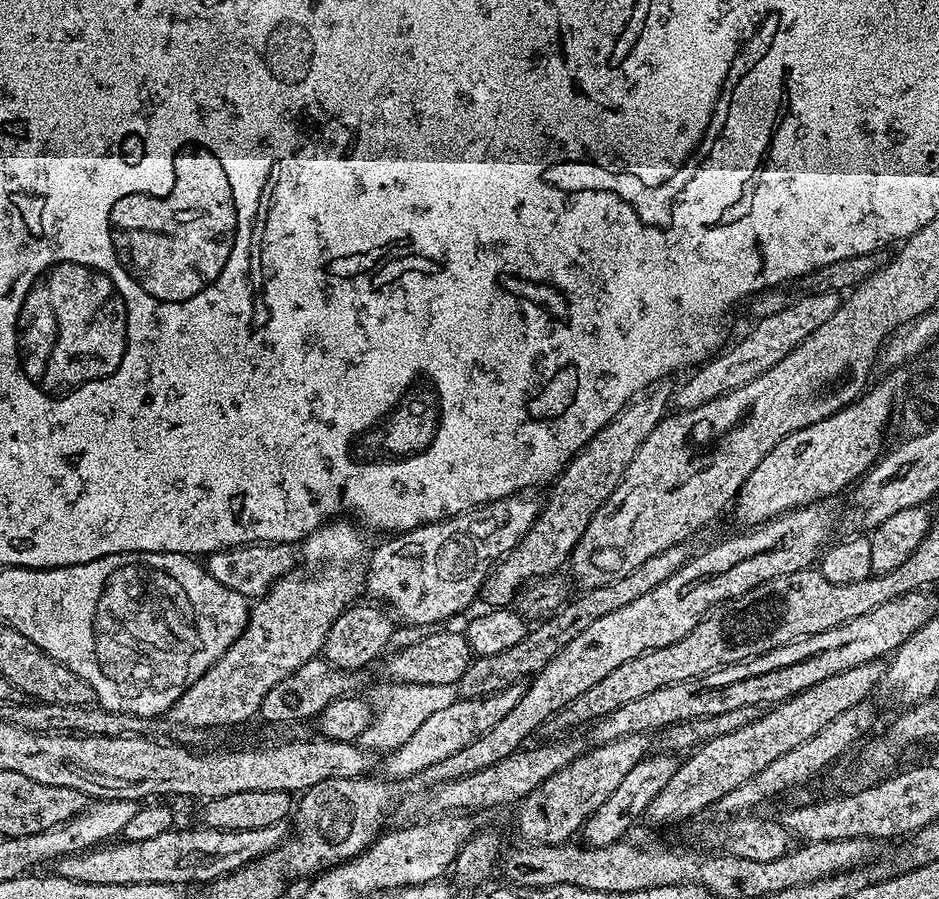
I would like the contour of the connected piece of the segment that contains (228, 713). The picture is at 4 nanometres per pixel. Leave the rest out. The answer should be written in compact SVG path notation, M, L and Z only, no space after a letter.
M337 518L322 525L316 532L311 532L302 542L302 560L308 563L308 569L282 577L265 596L251 605L246 626L230 650L226 650L226 654L222 654L222 658L218 658L218 662L214 662L214 666L210 666L210 670L206 670L206 674L202 674L202 678L198 678L198 682L194 682L194 686L190 686L190 690L186 690L186 694L182 694L182 698L168 708L166 716L172 719L173 725L221 730L231 724L244 724L259 713L262 698L266 698L270 689L278 686L286 674L298 670L298 666L317 659L323 653L326 634L330 634L334 618L357 603L359 596L356 595L363 593L366 588L370 543L355 523L347 522L352 523Z

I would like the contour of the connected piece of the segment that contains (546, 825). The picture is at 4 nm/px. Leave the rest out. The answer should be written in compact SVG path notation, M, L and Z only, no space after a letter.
M643 732L630 734L626 738L618 738L614 742L599 744L581 753L568 768L558 770L558 774L550 774L542 786L538 786L525 796L520 808L520 832L525 841L538 844L566 844L572 836L583 829L589 816L618 790L622 778L626 778L632 767L638 766L644 757L649 755L649 737Z

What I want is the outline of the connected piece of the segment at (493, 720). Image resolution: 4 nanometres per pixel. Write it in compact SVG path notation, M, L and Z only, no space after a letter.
M518 683L477 700L457 698L452 706L435 711L402 746L389 751L383 757L383 775L390 780L409 780L410 777L425 772L430 766L442 762L442 758L450 758L450 754L458 754L462 746L470 746L470 742L484 736L486 730L490 730L490 726L502 722L502 718L506 718L506 714L510 714L510 710L518 706L518 698L522 698L524 690L525 685Z

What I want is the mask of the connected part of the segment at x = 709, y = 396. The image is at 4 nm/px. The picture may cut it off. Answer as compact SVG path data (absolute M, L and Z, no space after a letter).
M841 293L810 294L803 296L798 302L786 306L778 314L770 314L770 318L755 321L752 329L737 342L733 348L725 347L723 351L712 357L711 360L699 365L691 373L692 376L684 385L677 387L674 392L674 404L677 409L697 408L730 390L738 390L738 386L746 386L746 382L754 382L758 374L766 374L770 366L778 366L786 354L793 352L818 326L830 322L834 314L840 309Z

